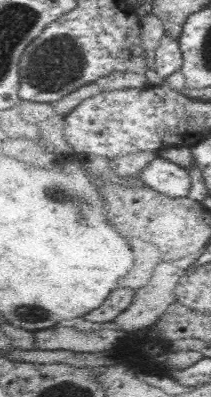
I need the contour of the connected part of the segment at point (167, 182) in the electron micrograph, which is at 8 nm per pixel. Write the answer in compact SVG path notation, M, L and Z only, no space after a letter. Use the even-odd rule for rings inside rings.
M158 157L151 160L140 173L140 184L147 185L166 196L180 198L190 194L190 173L182 165Z

